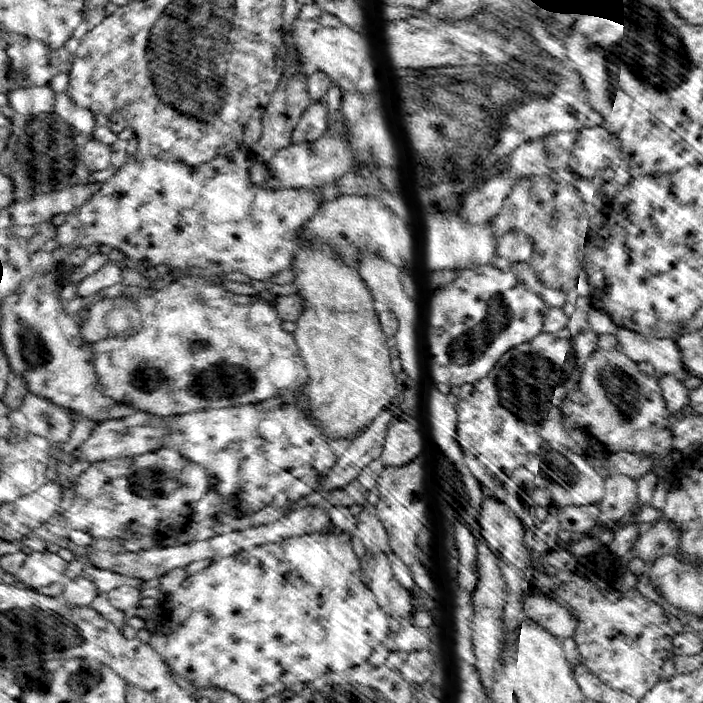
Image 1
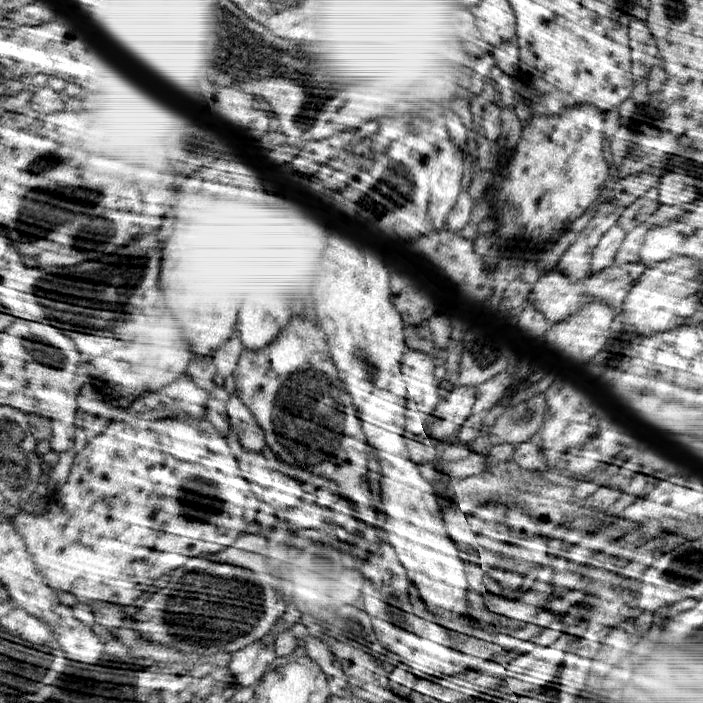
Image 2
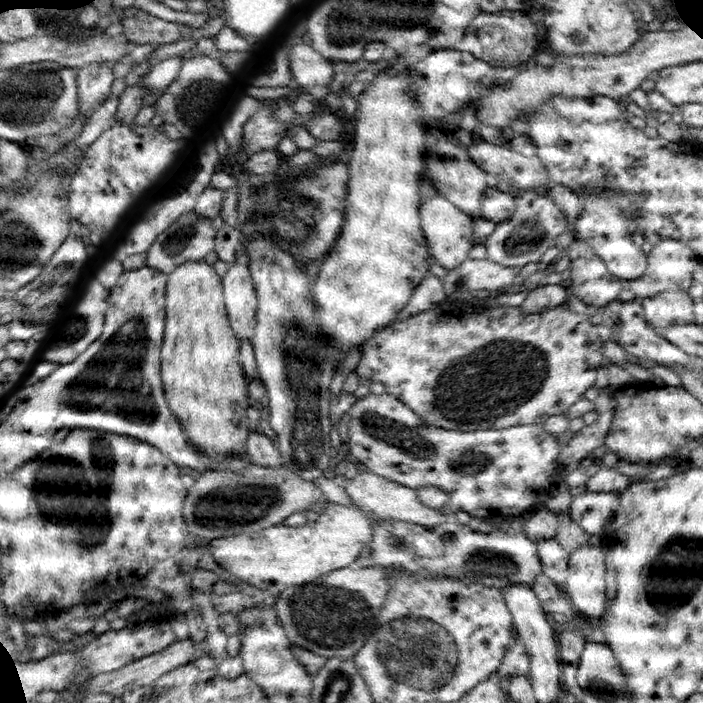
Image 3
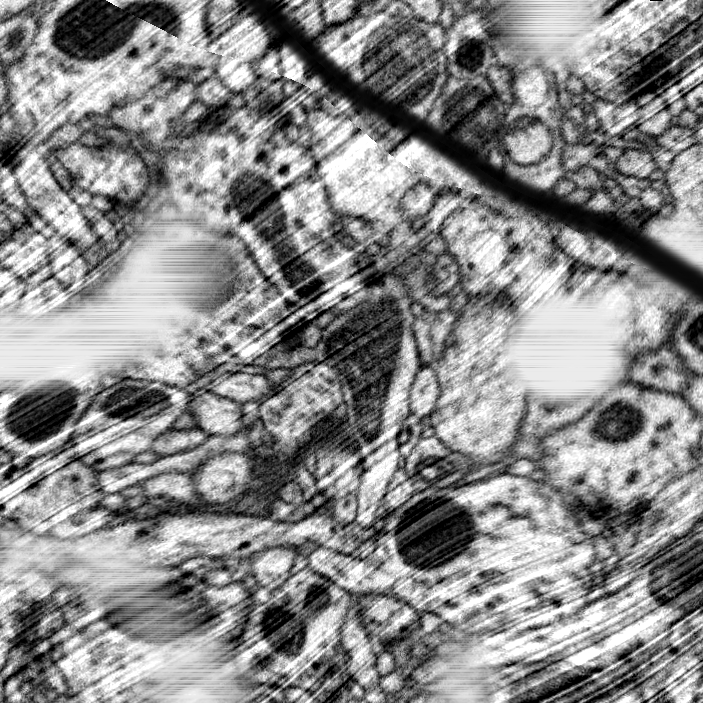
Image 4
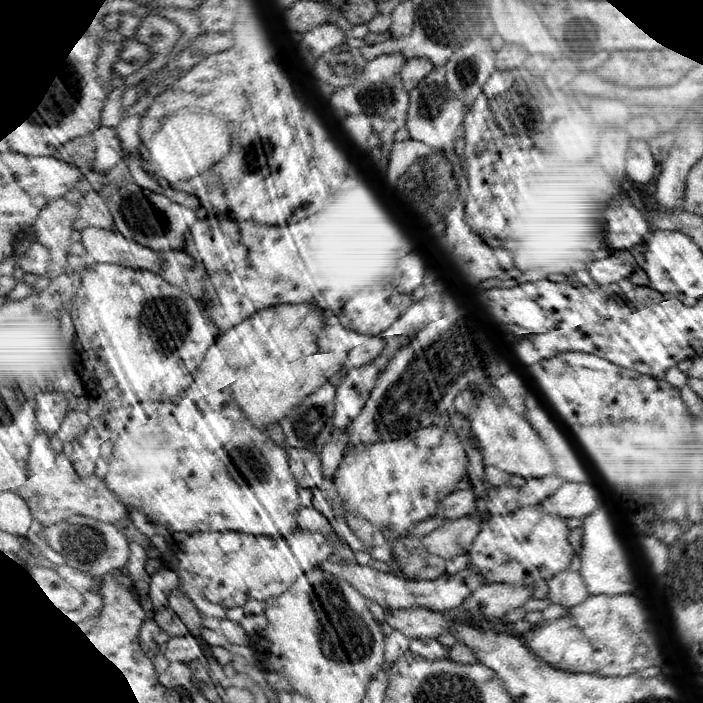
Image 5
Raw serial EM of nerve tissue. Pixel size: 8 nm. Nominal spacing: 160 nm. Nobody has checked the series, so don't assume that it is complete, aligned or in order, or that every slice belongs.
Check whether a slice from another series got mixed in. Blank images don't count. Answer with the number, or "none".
none

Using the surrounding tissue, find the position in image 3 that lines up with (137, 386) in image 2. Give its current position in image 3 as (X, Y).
(143, 277)

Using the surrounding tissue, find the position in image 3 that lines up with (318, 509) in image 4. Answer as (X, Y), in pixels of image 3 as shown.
(306, 142)

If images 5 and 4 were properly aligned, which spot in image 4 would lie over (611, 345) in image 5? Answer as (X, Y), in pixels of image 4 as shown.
(215, 218)

